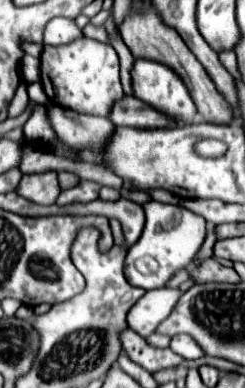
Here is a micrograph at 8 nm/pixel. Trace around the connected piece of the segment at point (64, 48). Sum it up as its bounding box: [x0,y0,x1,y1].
[40,37,122,117]

